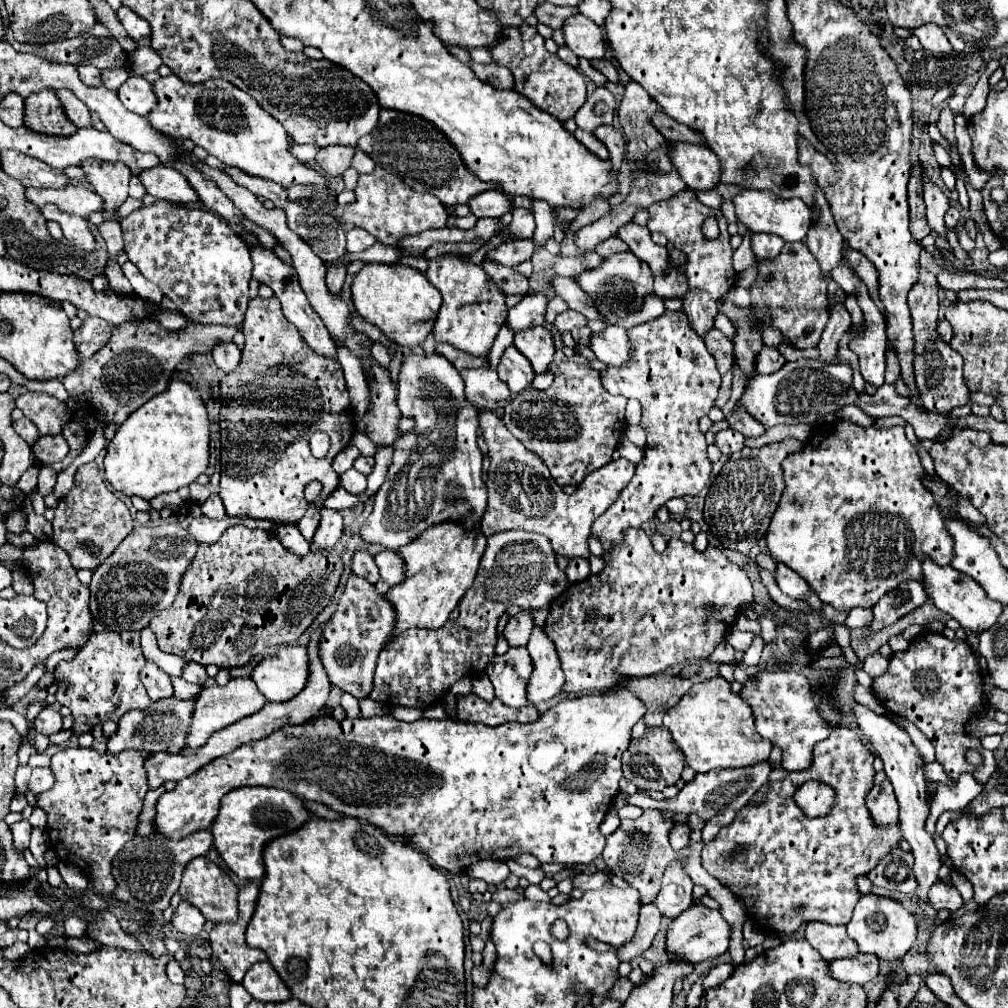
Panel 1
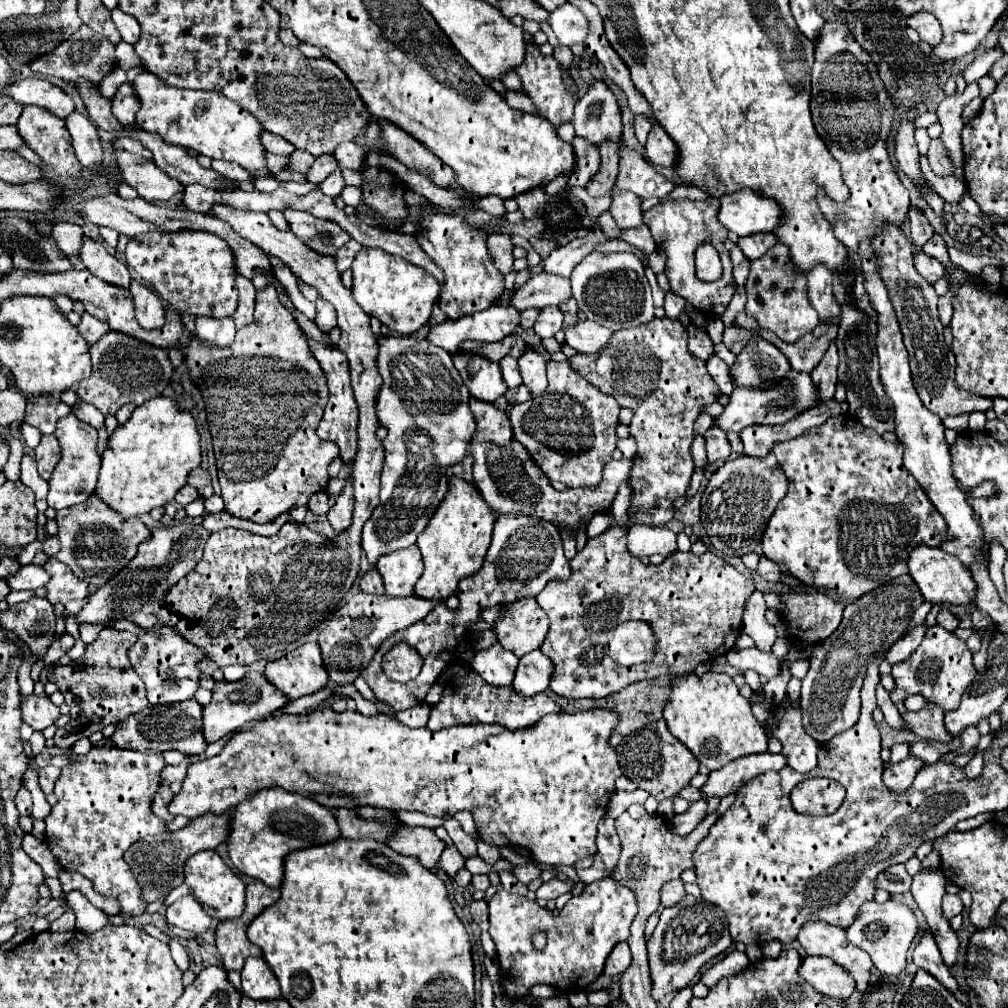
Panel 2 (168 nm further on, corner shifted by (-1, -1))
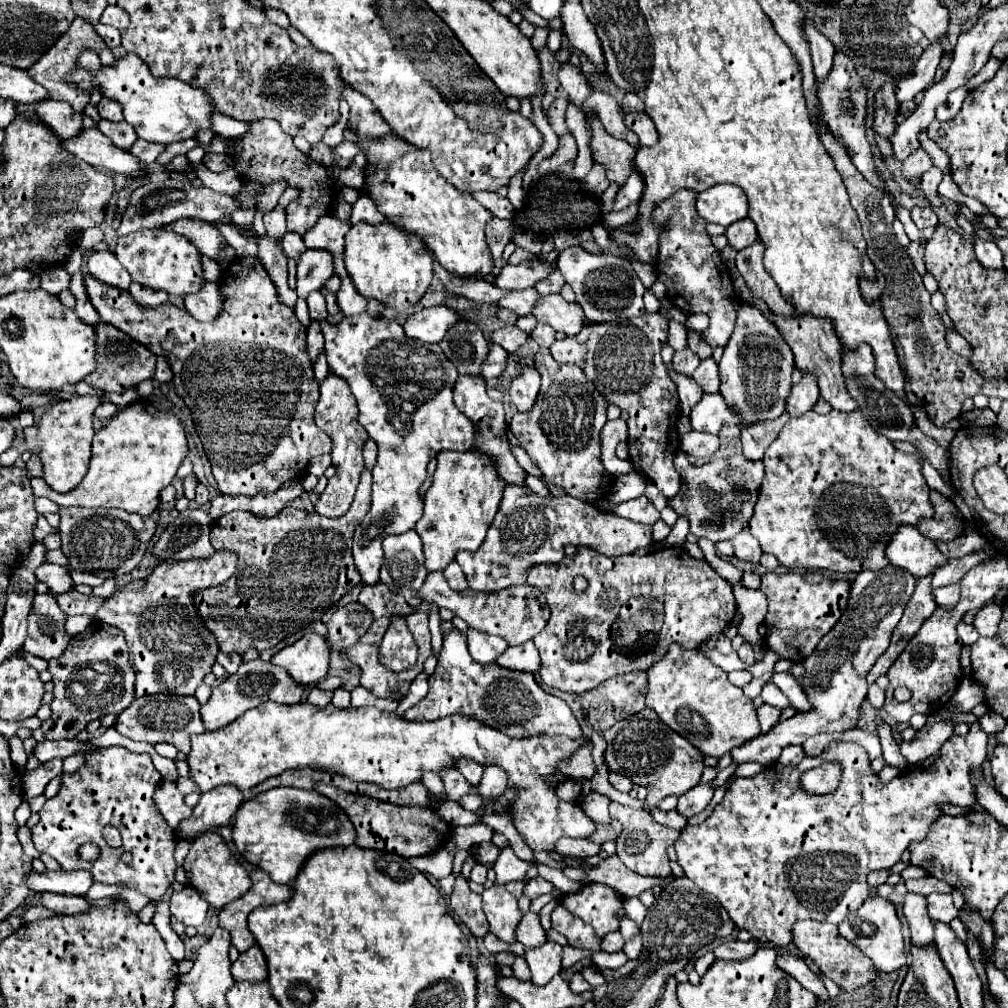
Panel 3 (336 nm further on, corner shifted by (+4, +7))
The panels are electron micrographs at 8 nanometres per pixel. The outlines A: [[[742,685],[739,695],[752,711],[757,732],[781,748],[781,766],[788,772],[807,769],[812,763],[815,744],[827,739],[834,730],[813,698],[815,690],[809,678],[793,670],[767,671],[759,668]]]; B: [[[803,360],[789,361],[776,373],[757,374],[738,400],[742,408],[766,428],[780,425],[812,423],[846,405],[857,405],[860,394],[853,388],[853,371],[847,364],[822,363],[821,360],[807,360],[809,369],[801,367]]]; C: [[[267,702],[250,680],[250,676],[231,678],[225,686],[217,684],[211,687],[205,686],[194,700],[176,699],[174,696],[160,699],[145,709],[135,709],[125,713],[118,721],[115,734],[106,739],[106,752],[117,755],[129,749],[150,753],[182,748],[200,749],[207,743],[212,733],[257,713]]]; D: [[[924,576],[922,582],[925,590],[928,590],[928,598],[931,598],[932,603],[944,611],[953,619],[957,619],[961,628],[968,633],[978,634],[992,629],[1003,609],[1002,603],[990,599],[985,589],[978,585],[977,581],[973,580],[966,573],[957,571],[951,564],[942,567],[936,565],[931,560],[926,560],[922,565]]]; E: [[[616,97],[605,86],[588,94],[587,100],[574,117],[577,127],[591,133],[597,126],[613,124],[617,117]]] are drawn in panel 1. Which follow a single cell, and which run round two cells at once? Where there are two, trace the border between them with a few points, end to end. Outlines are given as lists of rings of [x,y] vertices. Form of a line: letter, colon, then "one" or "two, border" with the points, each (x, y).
A: one
B: one
C: two, border (194, 700), (192, 713), (189, 718), (189, 726), (185, 734), (184, 747)
D: one
E: one

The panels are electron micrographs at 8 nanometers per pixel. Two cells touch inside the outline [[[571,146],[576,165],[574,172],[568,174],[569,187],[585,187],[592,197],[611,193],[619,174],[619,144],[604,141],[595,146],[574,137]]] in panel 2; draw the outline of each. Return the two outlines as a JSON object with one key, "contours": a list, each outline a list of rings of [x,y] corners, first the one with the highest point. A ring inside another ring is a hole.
{"contours":[[[[574,137],[571,146],[574,149],[576,165],[574,172],[568,174],[569,187],[585,187],[590,179],[598,172],[601,157],[598,146],[591,145],[590,142],[583,141],[579,137]]],[[[604,141],[598,146],[598,151],[601,157],[598,172],[585,186],[586,193],[592,197],[611,193],[619,174],[619,144]]]]}

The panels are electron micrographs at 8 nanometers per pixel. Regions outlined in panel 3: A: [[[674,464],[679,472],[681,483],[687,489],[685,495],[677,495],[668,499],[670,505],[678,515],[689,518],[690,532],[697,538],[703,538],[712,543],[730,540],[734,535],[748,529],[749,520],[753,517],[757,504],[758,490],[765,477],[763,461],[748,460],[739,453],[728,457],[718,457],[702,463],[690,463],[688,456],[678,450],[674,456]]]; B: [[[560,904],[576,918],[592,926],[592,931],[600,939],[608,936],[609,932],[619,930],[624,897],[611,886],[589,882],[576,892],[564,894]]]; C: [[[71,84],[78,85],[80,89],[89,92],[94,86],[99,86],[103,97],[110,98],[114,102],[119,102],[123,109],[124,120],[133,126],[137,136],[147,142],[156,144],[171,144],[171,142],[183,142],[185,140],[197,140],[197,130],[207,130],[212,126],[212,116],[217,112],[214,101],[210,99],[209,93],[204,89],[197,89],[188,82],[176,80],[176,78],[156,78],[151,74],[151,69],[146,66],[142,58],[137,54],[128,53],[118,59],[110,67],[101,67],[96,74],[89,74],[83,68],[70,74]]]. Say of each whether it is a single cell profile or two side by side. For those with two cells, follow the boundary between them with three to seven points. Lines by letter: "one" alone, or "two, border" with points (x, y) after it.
A: one
B: one
C: one

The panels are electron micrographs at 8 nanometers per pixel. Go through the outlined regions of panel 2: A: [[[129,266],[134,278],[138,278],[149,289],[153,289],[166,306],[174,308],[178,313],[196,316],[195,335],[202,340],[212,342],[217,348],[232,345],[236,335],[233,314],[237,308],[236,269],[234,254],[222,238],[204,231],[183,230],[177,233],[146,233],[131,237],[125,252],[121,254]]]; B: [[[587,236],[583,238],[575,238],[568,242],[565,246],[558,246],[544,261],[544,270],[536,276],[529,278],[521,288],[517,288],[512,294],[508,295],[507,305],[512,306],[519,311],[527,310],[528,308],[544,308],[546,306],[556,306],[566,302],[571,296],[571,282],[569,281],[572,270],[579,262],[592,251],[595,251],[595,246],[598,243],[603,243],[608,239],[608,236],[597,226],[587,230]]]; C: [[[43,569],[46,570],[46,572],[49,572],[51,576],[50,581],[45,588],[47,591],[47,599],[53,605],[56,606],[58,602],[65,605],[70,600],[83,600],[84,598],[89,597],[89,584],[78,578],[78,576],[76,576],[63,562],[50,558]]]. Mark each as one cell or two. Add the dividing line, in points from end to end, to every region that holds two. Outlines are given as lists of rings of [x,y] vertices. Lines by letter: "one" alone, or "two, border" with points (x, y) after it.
A: two, border (196, 316), (214, 317), (232, 316)
B: two, border (542, 272), (552, 273), (568, 279)
C: one

